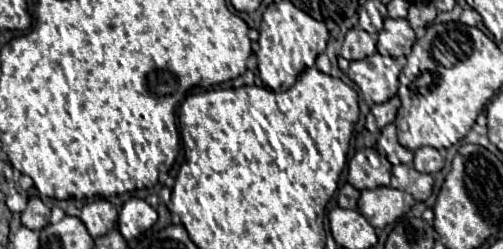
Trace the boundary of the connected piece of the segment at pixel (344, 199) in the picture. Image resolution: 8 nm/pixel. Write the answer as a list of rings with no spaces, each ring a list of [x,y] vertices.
[[[346,183],[346,185],[342,185],[342,189],[338,191],[338,205],[344,207],[344,209],[356,209],[358,197],[360,197],[360,191],[354,189],[350,183]]]

